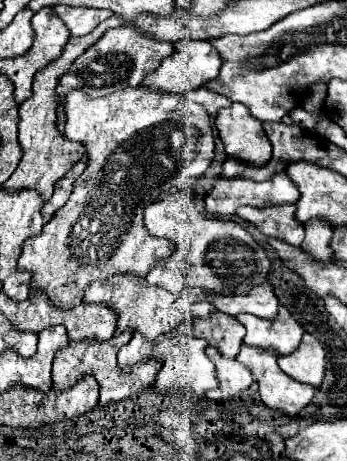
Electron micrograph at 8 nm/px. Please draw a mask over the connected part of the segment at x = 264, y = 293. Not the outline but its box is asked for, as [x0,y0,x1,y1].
[219,282,279,320]

